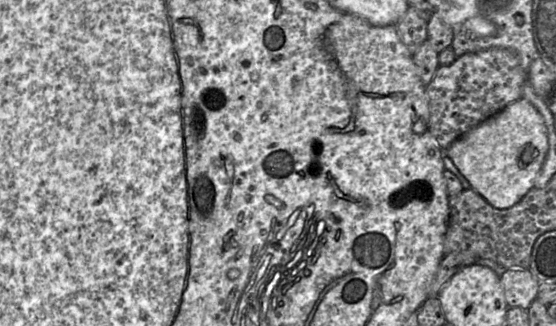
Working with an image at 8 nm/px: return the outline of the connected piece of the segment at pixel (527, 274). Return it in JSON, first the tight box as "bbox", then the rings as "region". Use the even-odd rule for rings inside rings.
{"bbox":[500,269,538,309],"region":[[[508,269],[500,276],[508,307],[528,309],[537,299],[538,280],[529,269]]]}

